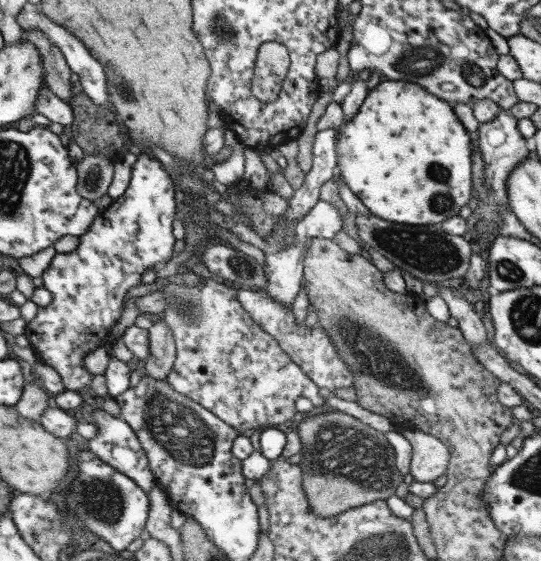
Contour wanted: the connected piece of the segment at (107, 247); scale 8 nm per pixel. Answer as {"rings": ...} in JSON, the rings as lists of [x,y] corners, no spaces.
{"rings":[[[139,152],[136,155],[135,162],[131,166],[130,180],[123,194],[118,198],[113,199],[113,202],[111,202],[109,207],[99,211],[98,219],[94,219],[91,222],[89,229],[83,233],[83,235],[78,237],[79,244],[75,250],[65,254],[57,252],[42,273],[42,287],[51,293],[52,299],[49,305],[43,308],[37,307],[35,317],[31,322],[25,325],[24,335],[27,337],[31,349],[35,351],[35,355],[41,359],[41,364],[53,369],[53,371],[55,371],[55,373],[57,373],[60,377],[64,391],[74,391],[80,394],[83,389],[87,389],[87,387],[89,387],[93,374],[89,374],[89,372],[83,368],[83,359],[85,359],[85,355],[89,355],[91,351],[94,351],[101,345],[107,345],[109,331],[111,327],[116,324],[121,312],[123,311],[123,301],[125,301],[125,295],[131,287],[141,284],[141,275],[143,275],[143,273],[145,273],[148,269],[153,269],[157,263],[163,265],[171,258],[171,253],[173,253],[173,243],[175,243],[175,238],[173,238],[173,235],[171,234],[171,221],[175,219],[175,208],[175,201],[173,200],[173,183],[171,182],[169,175],[165,172],[165,170],[163,170],[159,160],[156,160],[153,156]]]}

